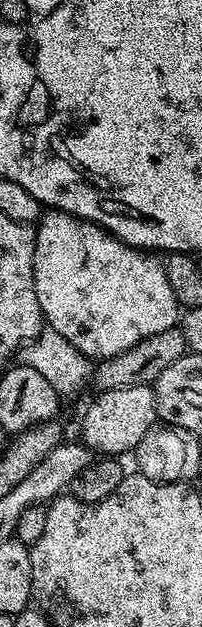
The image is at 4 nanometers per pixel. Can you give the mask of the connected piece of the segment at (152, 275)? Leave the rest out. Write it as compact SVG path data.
M44 211L34 229L33 282L46 327L61 334L65 342L81 350L92 362L125 354L125 350L137 346L137 342L161 334L161 330L176 327L181 306L169 287L163 260L158 255L141 248L130 248L101 225L78 220L68 212Z

